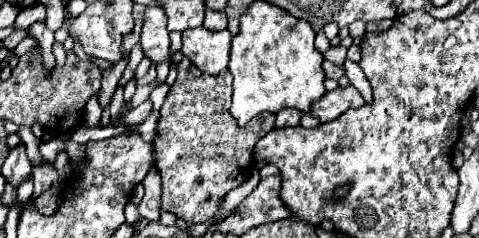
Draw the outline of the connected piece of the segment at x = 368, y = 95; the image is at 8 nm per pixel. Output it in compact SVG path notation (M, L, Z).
M346 59L343 67L350 84L352 84L362 94L365 103L372 103L372 88L358 63Z

